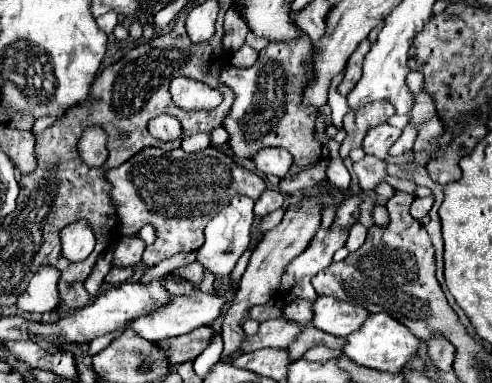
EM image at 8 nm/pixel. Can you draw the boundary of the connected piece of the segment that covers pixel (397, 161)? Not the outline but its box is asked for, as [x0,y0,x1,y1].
[362,124,412,166]

